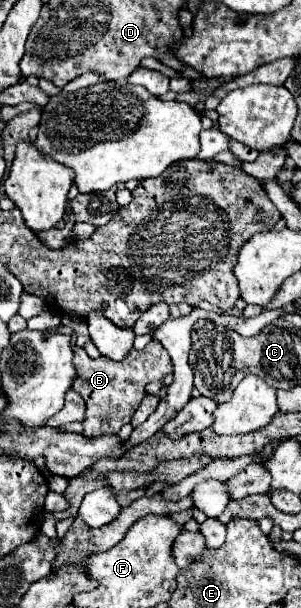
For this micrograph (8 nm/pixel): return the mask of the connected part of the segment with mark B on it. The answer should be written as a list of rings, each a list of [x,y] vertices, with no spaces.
[[[153,340],[143,350],[133,348],[129,356],[123,358],[123,362],[113,362],[103,356],[93,360],[85,354],[85,350],[79,350],[79,354],[75,356],[75,370],[77,370],[77,378],[71,388],[79,392],[87,402],[83,436],[93,438],[103,434],[117,434],[123,424],[129,424],[145,396],[145,386],[153,380],[163,380],[167,374],[171,374],[173,364],[167,350]]]

